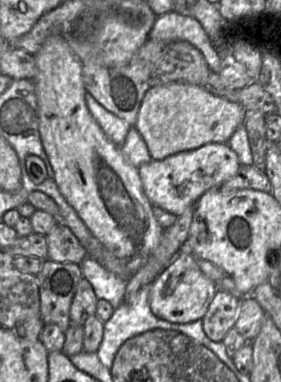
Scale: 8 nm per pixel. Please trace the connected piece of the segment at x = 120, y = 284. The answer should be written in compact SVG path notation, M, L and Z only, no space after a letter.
M89 256L80 265L82 277L89 281L96 297L107 300L116 309L124 301L128 279L118 277Z

